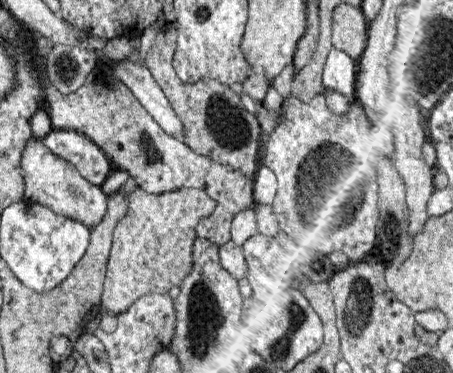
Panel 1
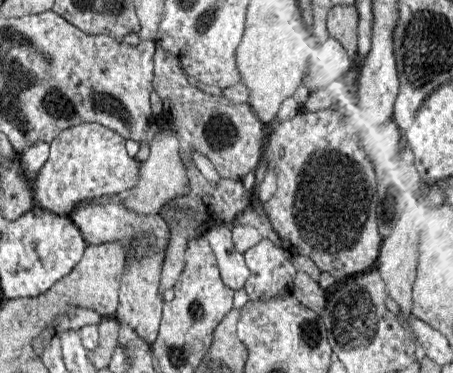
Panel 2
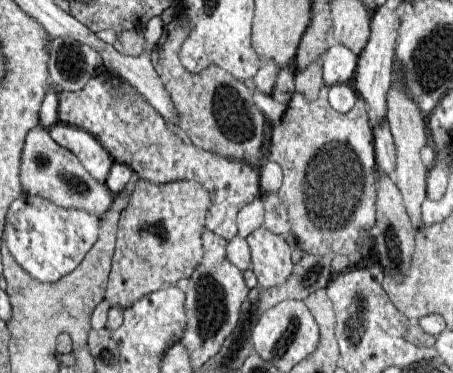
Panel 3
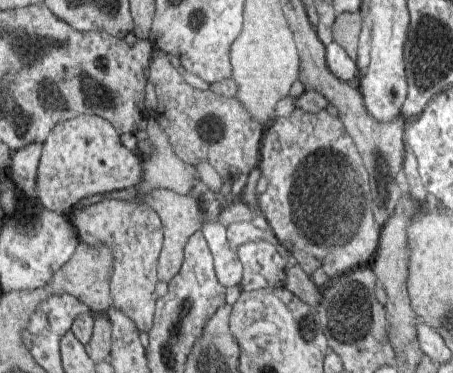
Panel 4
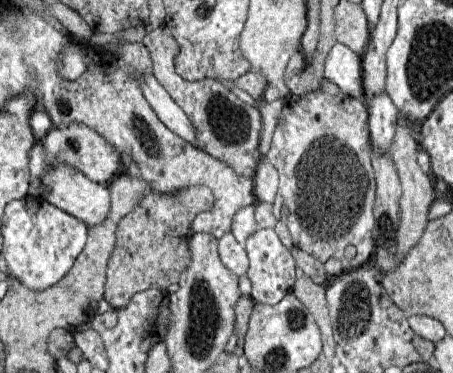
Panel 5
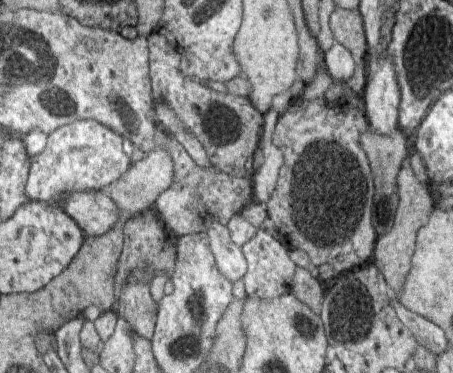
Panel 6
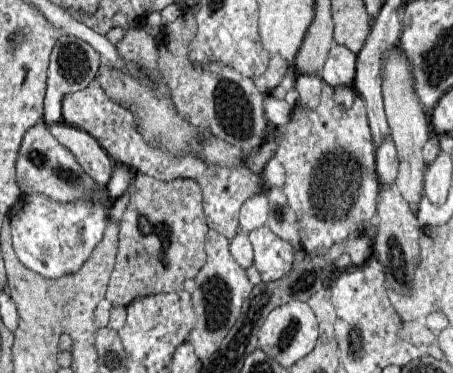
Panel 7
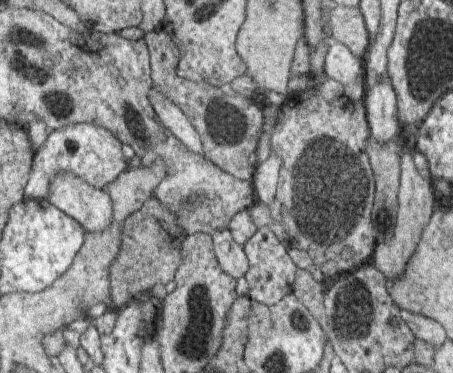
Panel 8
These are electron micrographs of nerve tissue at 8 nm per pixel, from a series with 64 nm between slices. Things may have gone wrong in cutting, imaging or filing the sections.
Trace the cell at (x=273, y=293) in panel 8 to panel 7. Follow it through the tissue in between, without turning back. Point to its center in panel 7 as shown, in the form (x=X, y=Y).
(x=273, y=257)

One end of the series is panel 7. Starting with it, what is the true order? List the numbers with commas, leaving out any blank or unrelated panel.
7, 3, 1, 5, 8, 6, 2, 4

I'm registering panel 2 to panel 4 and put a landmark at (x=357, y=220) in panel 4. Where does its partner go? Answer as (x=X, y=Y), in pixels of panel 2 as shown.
(x=361, y=225)

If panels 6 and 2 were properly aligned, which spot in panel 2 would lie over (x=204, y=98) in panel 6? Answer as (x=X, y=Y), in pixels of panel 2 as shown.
(x=208, y=103)

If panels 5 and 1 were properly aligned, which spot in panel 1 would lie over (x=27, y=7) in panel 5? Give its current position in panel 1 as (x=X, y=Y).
(x=24, y=12)

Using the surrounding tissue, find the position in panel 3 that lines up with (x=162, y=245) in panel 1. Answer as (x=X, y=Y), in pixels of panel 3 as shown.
(x=165, y=240)

